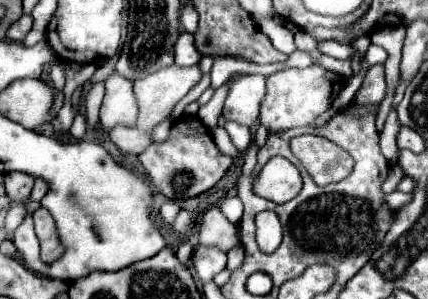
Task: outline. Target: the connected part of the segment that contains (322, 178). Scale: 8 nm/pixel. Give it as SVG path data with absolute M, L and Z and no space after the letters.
M301 135L291 141L293 155L299 157L317 185L329 185L345 179L353 171L353 157L339 145L319 135Z

